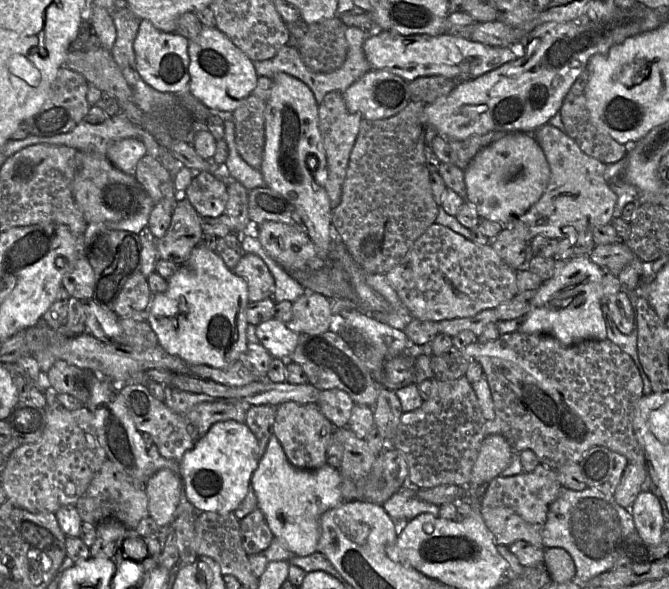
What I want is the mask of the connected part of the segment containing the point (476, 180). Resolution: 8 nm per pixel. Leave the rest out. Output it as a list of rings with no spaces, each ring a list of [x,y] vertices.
[[[512,132],[483,148],[464,170],[466,196],[480,218],[508,224],[522,216],[544,193],[550,167],[534,133]]]

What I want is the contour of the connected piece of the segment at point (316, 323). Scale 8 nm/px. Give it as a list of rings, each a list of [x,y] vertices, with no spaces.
[[[308,292],[292,304],[291,318],[286,327],[298,334],[321,334],[329,331],[332,323],[332,301],[321,294]]]

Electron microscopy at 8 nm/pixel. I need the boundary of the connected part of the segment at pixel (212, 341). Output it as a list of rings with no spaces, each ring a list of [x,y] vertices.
[[[195,247],[188,259],[167,280],[167,284],[165,292],[151,294],[148,309],[149,324],[163,349],[192,365],[225,368],[238,361],[248,344],[246,307],[250,301],[246,282],[230,270],[215,251]]]

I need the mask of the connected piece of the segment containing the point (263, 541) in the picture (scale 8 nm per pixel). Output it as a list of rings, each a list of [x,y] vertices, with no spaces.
[[[258,507],[239,521],[242,546],[247,555],[265,550],[274,536]]]

